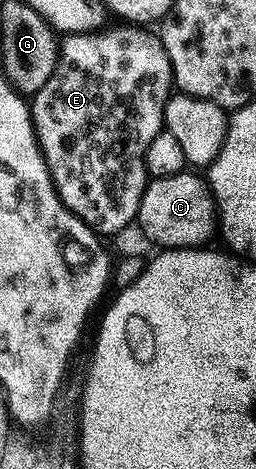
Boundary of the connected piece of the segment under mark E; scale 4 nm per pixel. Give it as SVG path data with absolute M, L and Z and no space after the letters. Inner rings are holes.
M141 24L117 25L121 26L113 26L110 30L93 28L80 34L64 35L59 42L57 66L54 67L53 74L47 80L47 84L43 84L43 88L39 88L39 92L32 95L31 98L33 131L37 133L37 144L41 148L41 155L45 157L45 163L49 166L49 174L53 177L53 186L61 197L61 203L101 236L106 236L105 234L120 235L137 217L139 204L143 200L143 192L150 181L149 169L145 166L145 153L151 148L151 142L155 140L155 136L159 136L159 132L165 125L165 105L168 104L171 91L175 86L171 60L167 56L160 37L154 31L153 34L149 31L152 29Z

